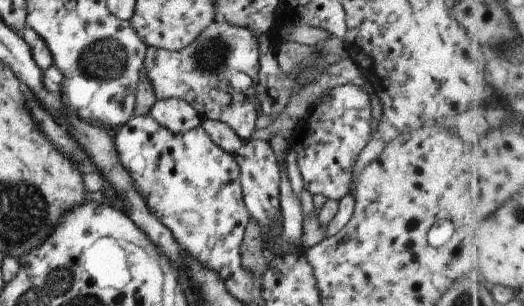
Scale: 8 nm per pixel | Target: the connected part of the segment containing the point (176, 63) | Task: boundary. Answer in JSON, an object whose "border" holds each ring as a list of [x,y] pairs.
{"border":[[[220,19],[208,25],[185,49],[172,52],[163,48],[147,47],[143,69],[147,81],[152,85],[155,99],[175,98],[186,101],[199,114],[200,119],[224,121],[240,140],[250,140],[256,131],[256,120],[261,114],[255,89],[260,69],[257,38],[251,30]]]}

